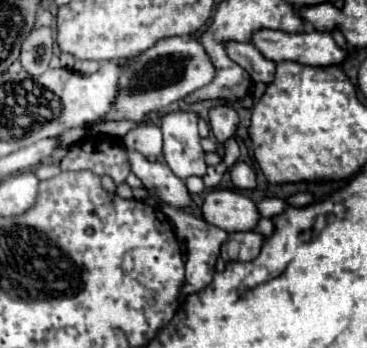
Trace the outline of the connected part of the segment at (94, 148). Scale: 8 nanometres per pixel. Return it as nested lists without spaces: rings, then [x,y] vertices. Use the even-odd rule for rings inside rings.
[[[95,135],[71,145],[59,167],[61,171],[87,169],[97,173],[99,177],[109,175],[115,185],[125,183],[127,175],[131,173],[127,149],[115,135]]]

